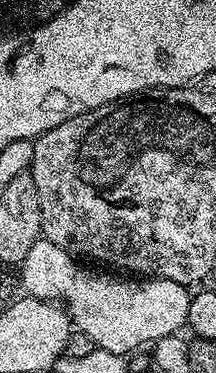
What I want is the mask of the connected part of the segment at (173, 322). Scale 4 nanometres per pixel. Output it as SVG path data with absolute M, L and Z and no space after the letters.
M39 238L27 257L19 264L21 271L21 283L25 286L24 294L30 299L47 299L65 308L69 313L70 320L75 324L76 330L81 331L94 347L102 347L111 353L119 353L128 356L129 351L136 347L152 345L157 340L175 335L189 322L189 301L191 298L190 288L179 285L175 281L155 279L152 277L125 277L120 279L120 274L104 275L101 271L92 271L89 267L80 267L78 260L69 252L59 249L47 238Z

